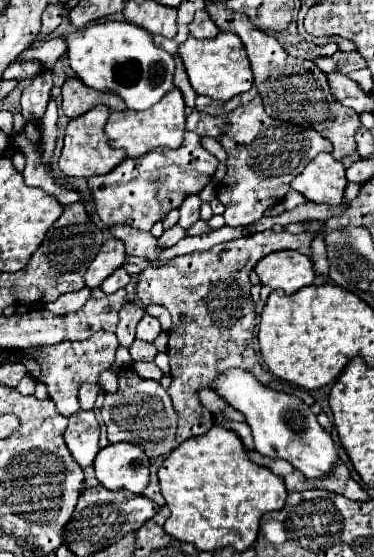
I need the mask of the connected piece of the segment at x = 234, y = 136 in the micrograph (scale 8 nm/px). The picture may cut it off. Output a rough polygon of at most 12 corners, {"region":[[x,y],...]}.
{"region":[[260,95],[186,131],[228,153],[230,227],[258,221],[332,143],[268,117]]}

